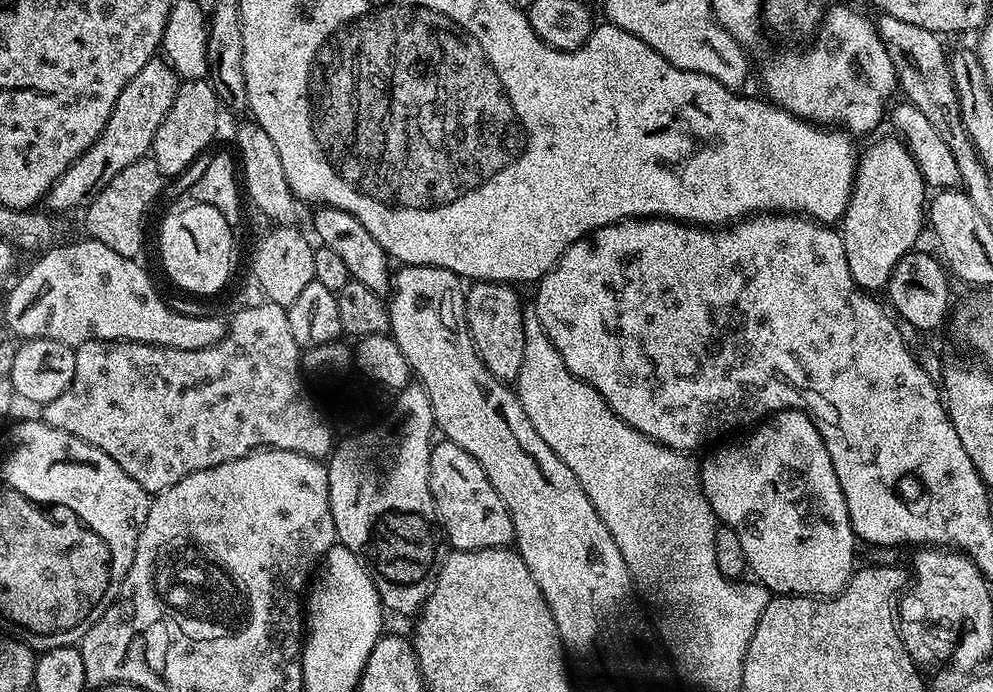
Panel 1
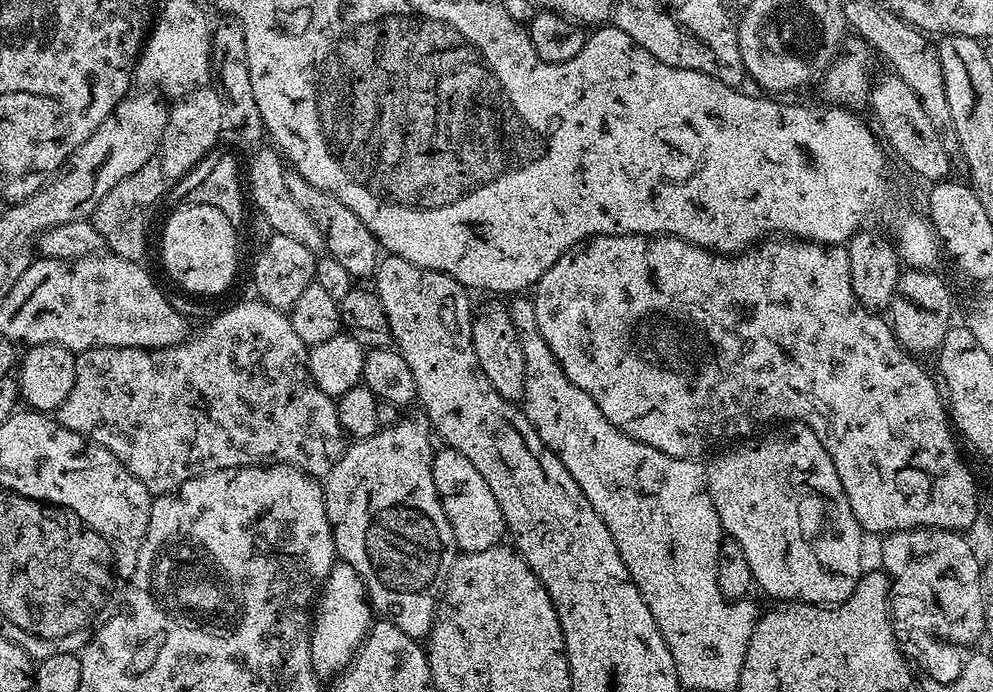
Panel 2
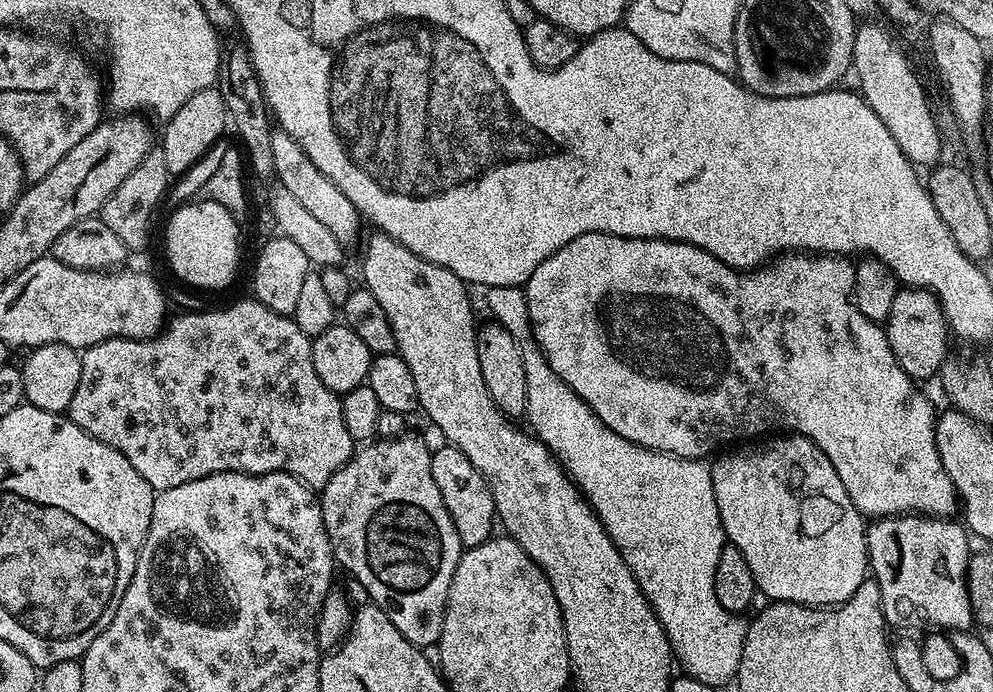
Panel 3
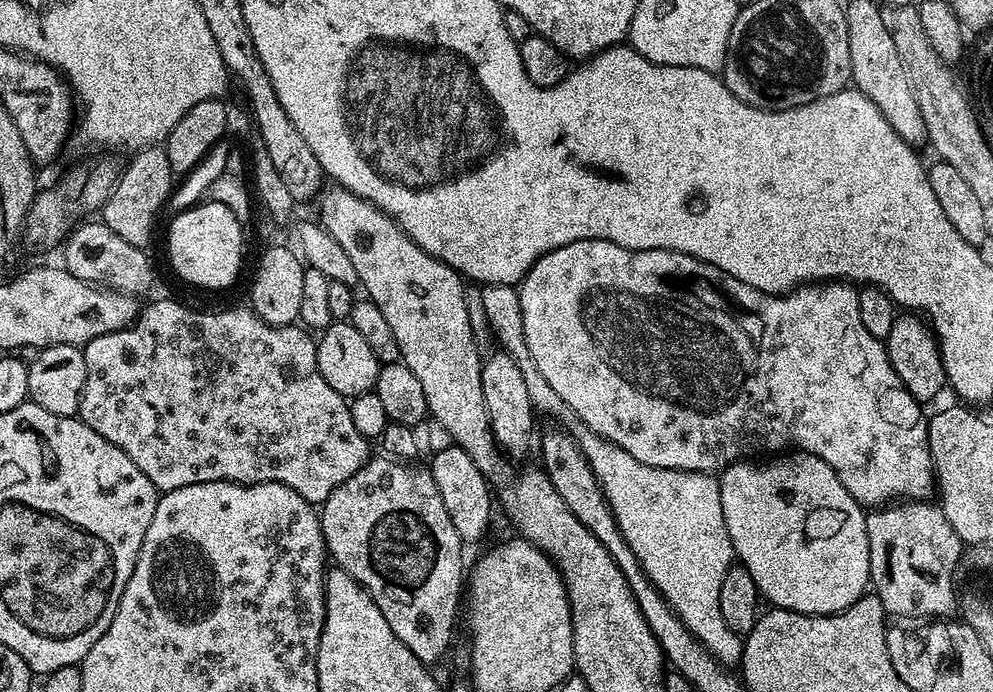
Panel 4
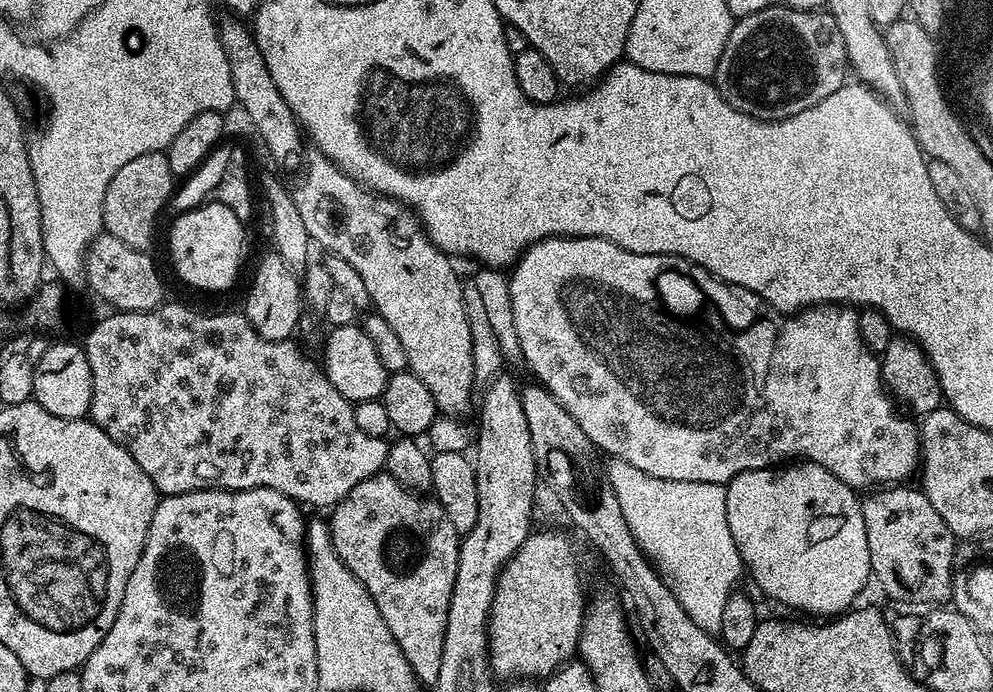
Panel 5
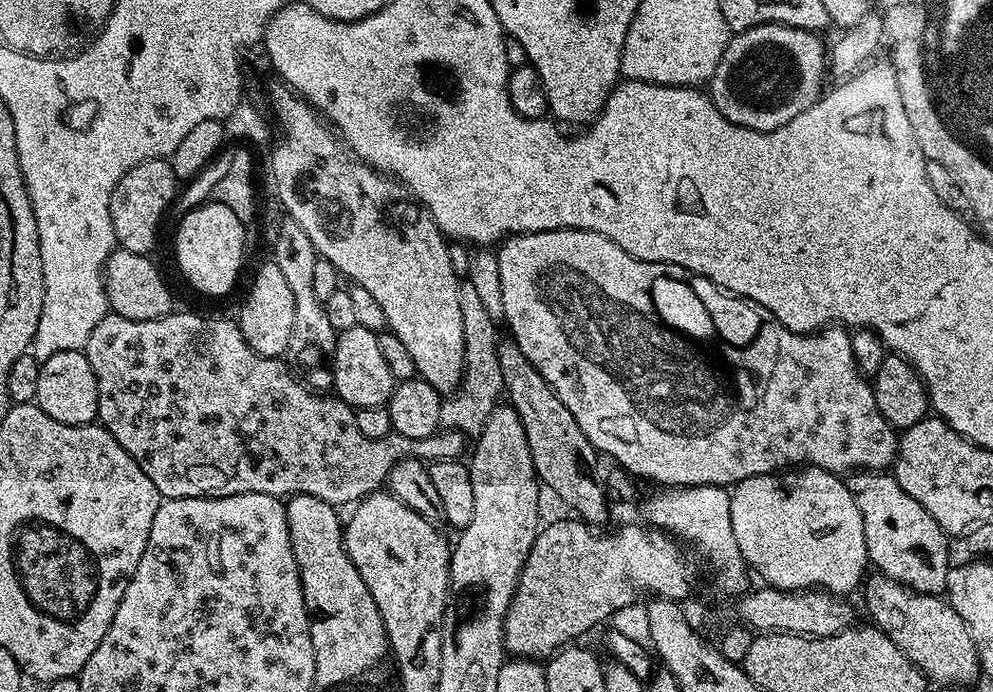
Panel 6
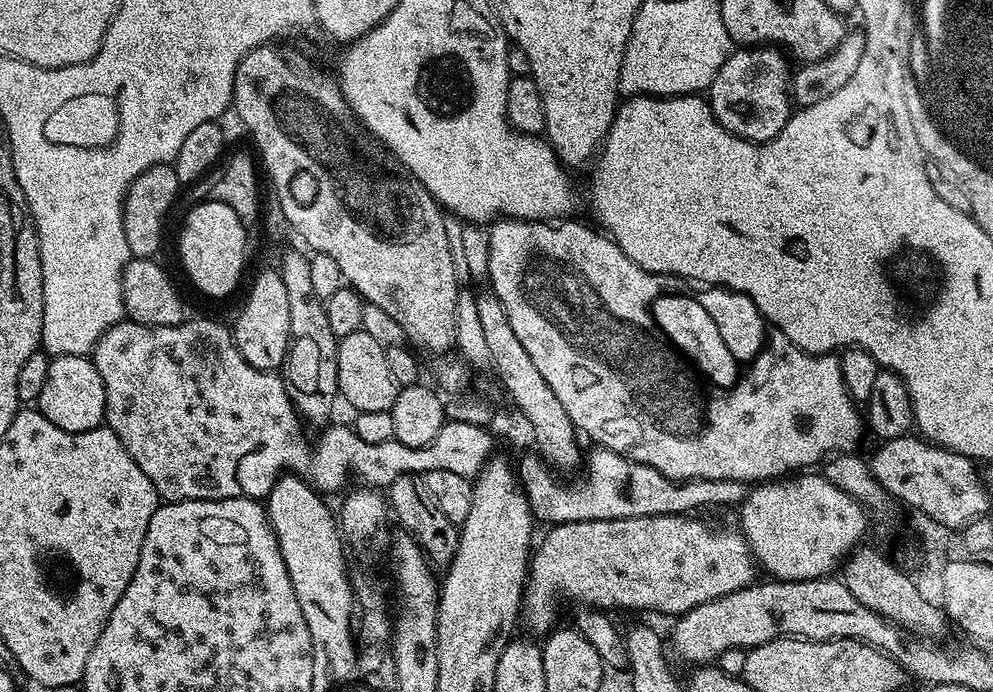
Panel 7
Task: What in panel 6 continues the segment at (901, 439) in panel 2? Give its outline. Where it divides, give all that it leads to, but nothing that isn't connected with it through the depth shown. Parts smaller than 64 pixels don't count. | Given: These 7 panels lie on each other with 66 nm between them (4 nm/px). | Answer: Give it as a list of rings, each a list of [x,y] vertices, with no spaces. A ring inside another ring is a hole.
[[[559,228],[558,230],[546,230],[545,232],[525,232],[522,236],[509,236],[507,240],[499,245],[496,257],[498,258],[498,274],[502,278],[502,306],[504,307],[504,320],[506,321],[506,325],[508,324],[509,330],[512,331],[509,332],[511,339],[516,340],[518,346],[522,350],[522,354],[526,354],[526,358],[530,358],[534,370],[538,370],[538,374],[542,374],[542,378],[546,378],[546,382],[554,390],[554,394],[558,394],[562,406],[566,406],[566,410],[570,410],[570,414],[574,414],[574,422],[578,422],[582,434],[586,434],[586,438],[593,446],[595,446],[596,451],[603,454],[607,459],[609,456],[610,459],[617,460],[617,462],[621,464],[617,465],[619,465],[625,473],[631,474],[633,477],[645,476],[648,480],[657,480],[658,483],[664,484],[663,486],[695,486],[697,484],[731,486],[737,484],[740,480],[761,476],[767,472],[777,473],[787,469],[789,466],[811,466],[814,468],[821,468],[827,472],[848,474],[853,470],[884,470],[895,461],[898,455],[897,429],[892,428],[882,418],[882,414],[874,402],[872,385],[867,379],[865,379],[865,377],[861,376],[858,366],[854,362],[852,338],[847,327],[829,326],[827,328],[821,328],[820,331],[811,334],[791,332],[790,330],[786,330],[786,326],[782,326],[777,320],[772,319],[770,310],[766,310],[766,306],[758,306],[758,302],[748,300],[744,296],[733,296],[732,293],[724,291],[724,289],[720,288],[714,282],[710,282],[706,277],[696,276],[690,270],[686,270],[682,266],[642,262],[638,258],[626,254],[626,250],[622,250],[622,246],[610,242],[610,238],[606,238],[602,234],[591,232],[590,230]],[[696,324],[713,324],[713,326],[716,327],[716,336],[720,339],[720,348],[724,351],[725,362],[728,363],[728,377],[726,377],[725,380],[720,376],[704,376],[701,380],[696,377],[696,344],[692,341],[696,336]]]

